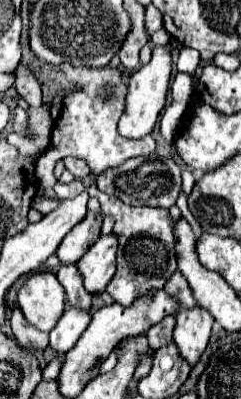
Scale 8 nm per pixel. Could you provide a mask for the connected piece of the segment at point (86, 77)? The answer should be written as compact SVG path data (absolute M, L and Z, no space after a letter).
M61 65L59 67L67 81L71 83L81 83L81 89L71 93L71 97L67 97L67 101L63 103L61 115L55 121L53 133L51 133L51 145L49 149L43 153L35 175L39 177L39 183L43 189L53 187L53 163L65 157L77 157L87 161L89 169L93 175L99 175L103 169L107 167L115 167L121 165L123 161L127 161L129 157L137 157L137 155L153 155L155 153L155 139L151 135L143 137L143 139L127 139L123 135L119 135L117 131L117 123L119 117L125 109L125 91L127 85L121 79L121 73L117 69L83 69L83 67L71 67L71 65Z

